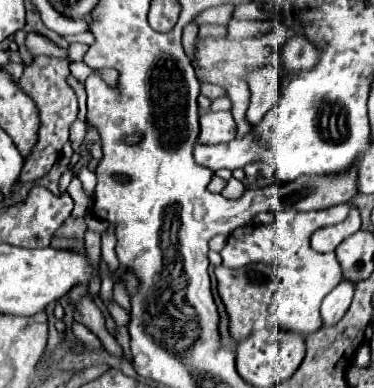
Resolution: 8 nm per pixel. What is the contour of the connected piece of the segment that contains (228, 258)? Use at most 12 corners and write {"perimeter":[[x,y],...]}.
{"perimeter":[[347,204],[285,210],[241,226],[223,264],[276,268],[267,320],[303,336],[321,328],[321,300],[341,282],[333,254],[309,238]]}

